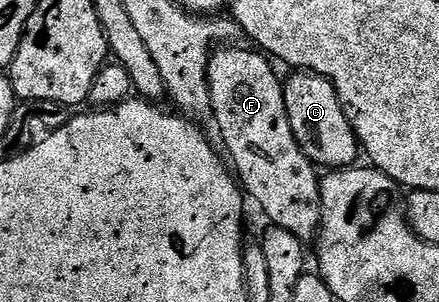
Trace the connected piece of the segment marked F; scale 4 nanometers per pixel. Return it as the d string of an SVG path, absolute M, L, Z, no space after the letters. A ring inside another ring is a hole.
M241 46L218 47L209 58L209 97L213 106L211 120L217 123L217 132L225 143L224 155L240 187L252 203L254 200L261 207L262 214L269 219L268 223L272 227L291 230L291 234L295 234L295 238L302 242L312 241L321 231L321 182L318 169L309 161L307 154L303 154L291 130L283 80L277 77L273 69L274 61L260 50L237 47Z

